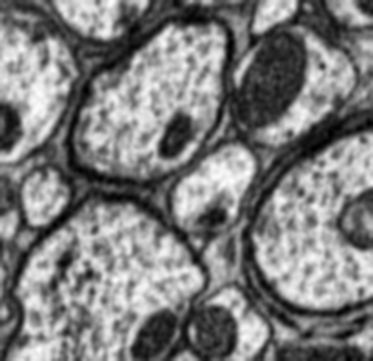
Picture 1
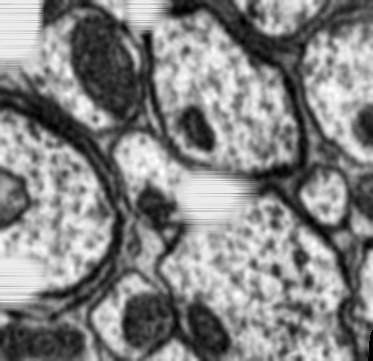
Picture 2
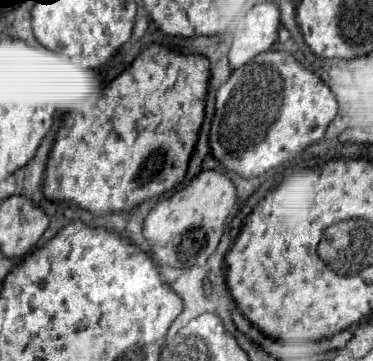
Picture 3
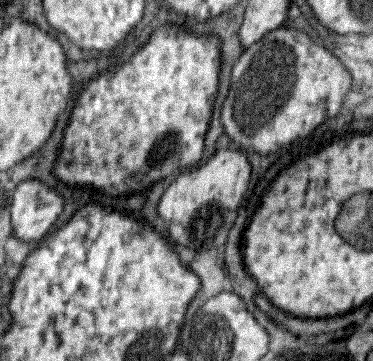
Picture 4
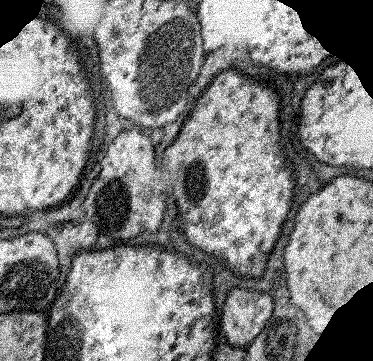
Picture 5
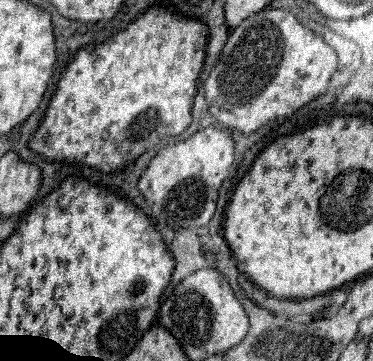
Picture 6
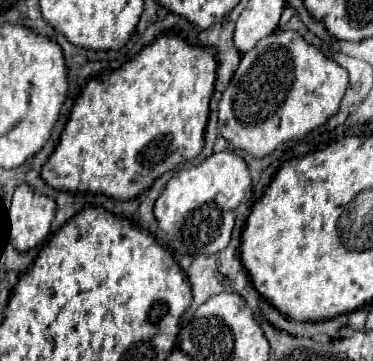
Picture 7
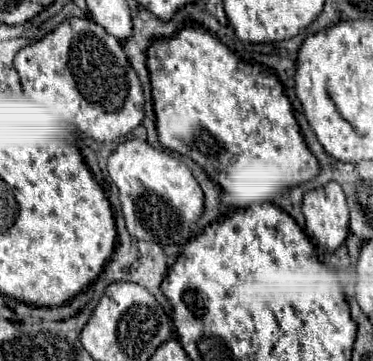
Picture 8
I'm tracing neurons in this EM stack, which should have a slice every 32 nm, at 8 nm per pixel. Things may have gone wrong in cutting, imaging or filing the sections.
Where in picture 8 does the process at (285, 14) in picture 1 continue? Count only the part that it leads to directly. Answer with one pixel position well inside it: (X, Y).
(106, 6)

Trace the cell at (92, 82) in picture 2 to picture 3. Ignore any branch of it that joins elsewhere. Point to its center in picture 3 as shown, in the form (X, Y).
(272, 108)

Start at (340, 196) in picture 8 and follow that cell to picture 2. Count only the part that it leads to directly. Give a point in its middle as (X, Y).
(324, 194)

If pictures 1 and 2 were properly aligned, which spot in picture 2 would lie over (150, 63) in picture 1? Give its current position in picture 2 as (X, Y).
(226, 54)

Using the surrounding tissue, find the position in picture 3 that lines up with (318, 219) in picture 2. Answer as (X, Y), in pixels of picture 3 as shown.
(26, 246)

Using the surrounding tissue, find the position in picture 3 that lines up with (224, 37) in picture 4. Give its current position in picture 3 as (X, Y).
(211, 59)

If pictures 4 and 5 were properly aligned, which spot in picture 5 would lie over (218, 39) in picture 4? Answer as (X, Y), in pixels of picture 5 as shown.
(231, 62)

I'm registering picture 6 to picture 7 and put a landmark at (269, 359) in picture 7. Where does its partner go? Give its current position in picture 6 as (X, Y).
(248, 337)

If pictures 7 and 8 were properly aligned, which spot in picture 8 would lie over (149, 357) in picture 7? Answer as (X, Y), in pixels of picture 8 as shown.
(201, 347)

